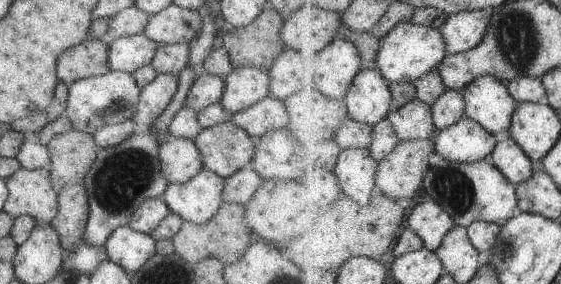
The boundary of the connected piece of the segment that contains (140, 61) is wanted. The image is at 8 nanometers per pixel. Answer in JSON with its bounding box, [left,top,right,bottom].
[107,33,157,74]

